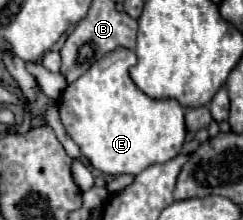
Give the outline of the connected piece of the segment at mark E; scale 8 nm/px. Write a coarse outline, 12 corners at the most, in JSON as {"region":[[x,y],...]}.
{"region":[[117,48],[65,88],[59,114],[103,174],[139,174],[185,140]]}

